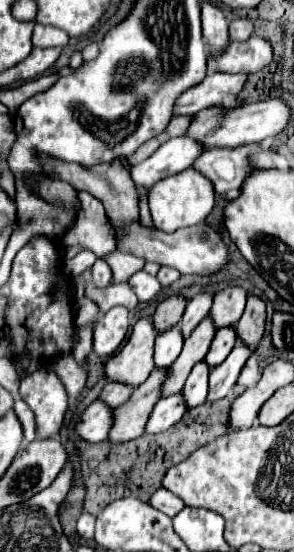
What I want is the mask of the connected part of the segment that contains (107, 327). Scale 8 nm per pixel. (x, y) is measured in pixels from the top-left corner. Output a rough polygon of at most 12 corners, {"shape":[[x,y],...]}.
{"shape":[[113,307],[93,329],[93,351],[111,357],[129,329],[129,311]]}

